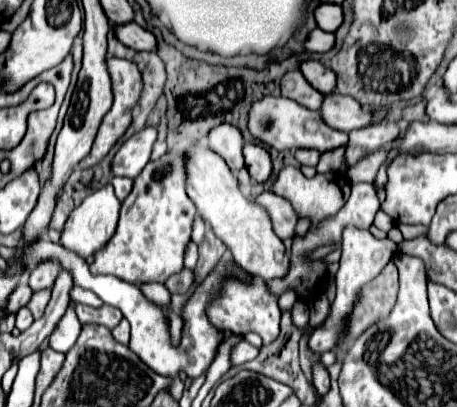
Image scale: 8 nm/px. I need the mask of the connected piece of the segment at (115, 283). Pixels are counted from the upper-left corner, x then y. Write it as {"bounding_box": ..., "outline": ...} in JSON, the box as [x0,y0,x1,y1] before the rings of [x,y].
{"bounding_box":[20,238,234,372],"outline":[[[46,238],[34,242],[26,252],[24,256],[20,256],[22,264],[26,268],[32,268],[44,260],[58,260],[62,264],[62,268],[68,268],[72,274],[74,274],[74,284],[86,288],[86,290],[92,290],[96,296],[100,296],[100,300],[104,304],[110,304],[110,306],[116,306],[120,308],[120,312],[124,314],[124,318],[130,322],[132,326],[132,338],[130,338],[130,344],[128,348],[132,352],[136,352],[136,356],[140,356],[140,360],[152,368],[154,372],[206,372],[208,366],[212,364],[214,360],[214,354],[216,354],[216,348],[218,344],[222,342],[220,338],[220,332],[210,324],[208,316],[206,316],[206,306],[210,302],[210,296],[214,296],[218,284],[222,282],[222,278],[226,278],[230,274],[230,270],[234,270],[232,266],[228,266],[228,262],[222,262],[218,264],[210,276],[206,276],[206,280],[196,288],[196,292],[190,296],[190,300],[186,302],[184,310],[182,310],[182,318],[184,318],[184,330],[182,330],[182,342],[178,348],[174,348],[170,344],[170,332],[168,332],[168,326],[164,322],[164,316],[160,312],[160,308],[146,300],[144,294],[138,290],[136,284],[128,284],[124,280],[116,280],[114,276],[96,276],[88,270],[88,264],[84,258],[76,256],[74,252],[66,252],[66,248],[62,244],[54,244]]]}

